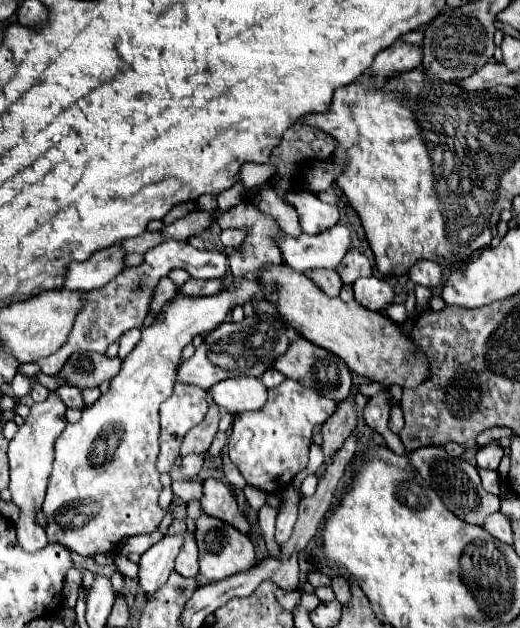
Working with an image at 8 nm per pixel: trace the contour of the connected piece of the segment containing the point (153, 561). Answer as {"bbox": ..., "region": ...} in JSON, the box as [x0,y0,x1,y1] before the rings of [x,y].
{"bbox":[138,533,184,595],"region":[[[184,533],[168,535],[162,541],[158,541],[156,545],[152,545],[140,557],[138,581],[146,595],[154,593],[158,589],[158,585],[164,585],[170,571],[174,569],[174,559],[180,553],[182,543],[184,543]]]}

